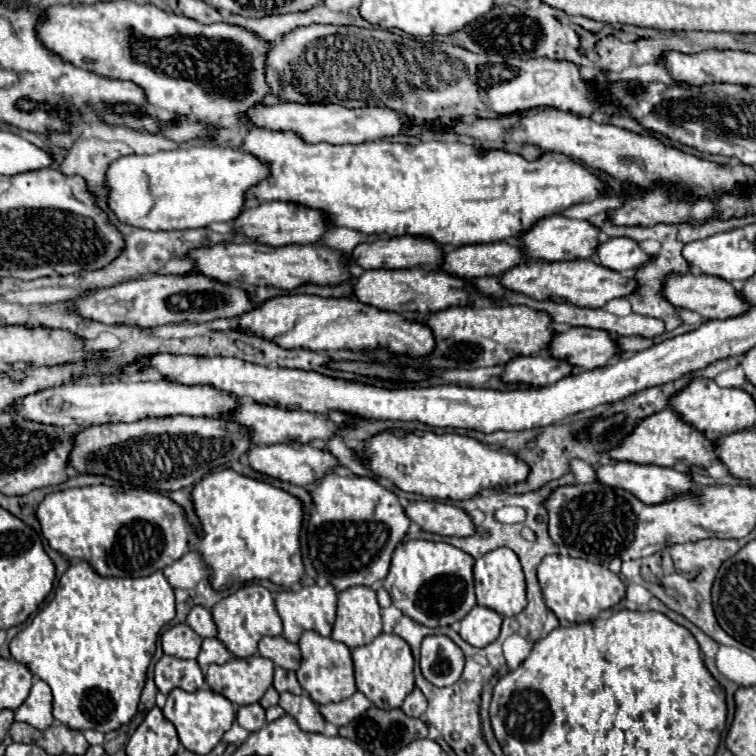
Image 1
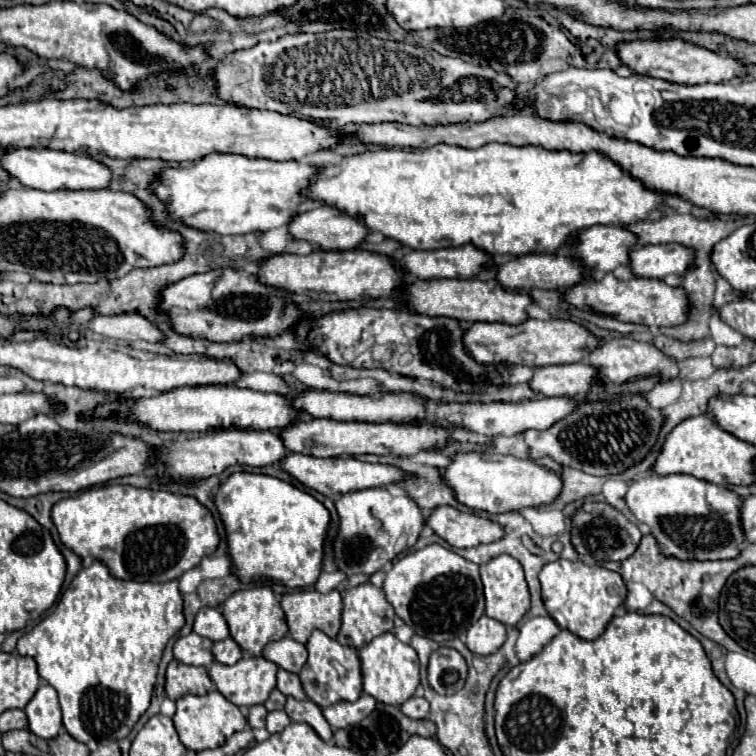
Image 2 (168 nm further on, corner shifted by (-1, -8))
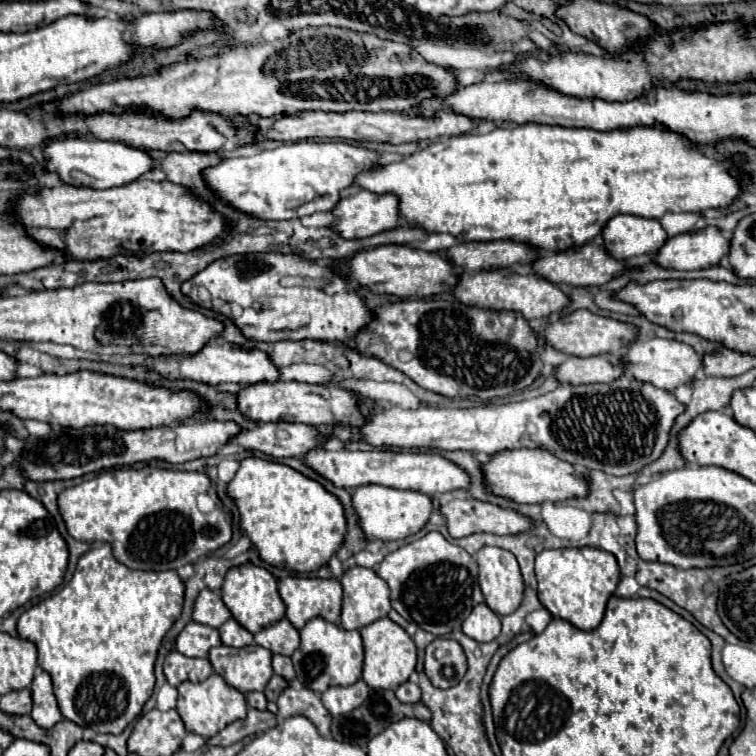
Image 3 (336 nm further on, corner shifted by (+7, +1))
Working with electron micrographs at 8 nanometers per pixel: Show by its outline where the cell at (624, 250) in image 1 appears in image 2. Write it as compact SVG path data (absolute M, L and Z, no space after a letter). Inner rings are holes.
M657 244L631 248L629 268L635 276L665 278L667 274L683 274L693 260L693 252L679 244Z

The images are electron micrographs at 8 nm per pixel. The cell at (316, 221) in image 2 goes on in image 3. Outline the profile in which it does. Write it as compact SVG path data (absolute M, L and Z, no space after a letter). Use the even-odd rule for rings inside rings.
M357 189L353 195L343 197L333 213L339 217L337 233L343 239L371 237L399 225L399 199L391 193L371 193Z

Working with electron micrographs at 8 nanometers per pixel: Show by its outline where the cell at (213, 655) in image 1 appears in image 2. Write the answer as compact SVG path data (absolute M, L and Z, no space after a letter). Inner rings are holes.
M227 638L227 640L221 640L221 642L215 642L215 644L213 644L213 656L215 656L217 662L231 666L231 664L235 664L237 660L243 658L243 652L241 652L241 648L235 644L233 638Z

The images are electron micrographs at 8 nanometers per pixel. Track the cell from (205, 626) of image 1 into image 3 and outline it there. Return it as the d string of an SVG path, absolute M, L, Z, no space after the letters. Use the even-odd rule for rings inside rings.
M203 589L199 593L193 609L193 621L211 625L211 627L221 627L229 617L231 617L231 611L225 607L219 593L211 589Z

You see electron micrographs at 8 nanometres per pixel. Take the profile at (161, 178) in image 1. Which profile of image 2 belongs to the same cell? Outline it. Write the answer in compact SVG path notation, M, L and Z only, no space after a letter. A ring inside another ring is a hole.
M211 152L195 162L163 168L149 182L149 190L165 206L171 220L199 232L249 234L285 226L305 198L301 190L315 178L317 166L299 162L275 162L267 158L249 158L223 152Z

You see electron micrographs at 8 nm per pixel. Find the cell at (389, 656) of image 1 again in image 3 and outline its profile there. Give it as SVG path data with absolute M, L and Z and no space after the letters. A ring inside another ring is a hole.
M383 617L383 619L363 627L361 637L363 637L363 643L365 643L363 681L373 689L391 689L391 691L395 691L415 671L417 649L415 649L413 639L405 633L405 629L401 625L397 625L389 617Z

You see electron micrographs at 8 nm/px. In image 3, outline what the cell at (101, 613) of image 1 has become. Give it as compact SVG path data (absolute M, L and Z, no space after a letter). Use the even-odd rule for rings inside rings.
M103 543L99 547L89 549L77 563L75 575L73 579L55 595L49 595L45 599L41 599L37 605L33 605L31 609L27 609L19 621L17 621L17 631L23 639L29 639L37 645L39 651L39 665L53 677L53 687L55 687L55 697L59 701L59 709L63 713L65 719L81 725L81 727L89 727L97 733L111 733L111 735L119 735L123 733L123 729L141 713L145 701L153 695L153 687L155 687L155 659L157 659L157 651L161 647L161 641L165 637L165 633L173 627L173 623L179 619L181 609L183 609L183 597L185 597L185 585L179 579L177 571L135 571L125 567L123 563L119 563L113 553L111 553L111 545Z

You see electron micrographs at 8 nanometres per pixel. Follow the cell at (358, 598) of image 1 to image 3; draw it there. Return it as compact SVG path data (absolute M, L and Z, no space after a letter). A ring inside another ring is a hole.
M351 567L343 579L343 611L341 627L343 629L363 629L365 625L387 617L391 611L389 587L387 583L367 567Z

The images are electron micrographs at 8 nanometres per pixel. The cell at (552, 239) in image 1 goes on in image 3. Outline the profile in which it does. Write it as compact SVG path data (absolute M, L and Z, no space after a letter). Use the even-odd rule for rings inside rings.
M617 215L605 229L603 239L607 251L617 259L629 259L643 253L655 253L667 241L667 231L657 219L637 215Z

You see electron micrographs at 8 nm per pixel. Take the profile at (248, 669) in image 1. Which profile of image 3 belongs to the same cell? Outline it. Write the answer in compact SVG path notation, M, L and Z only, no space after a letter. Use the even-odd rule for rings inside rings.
M219 645L209 651L209 661L231 687L241 693L263 691L273 675L273 653L259 645L247 645L241 649Z

